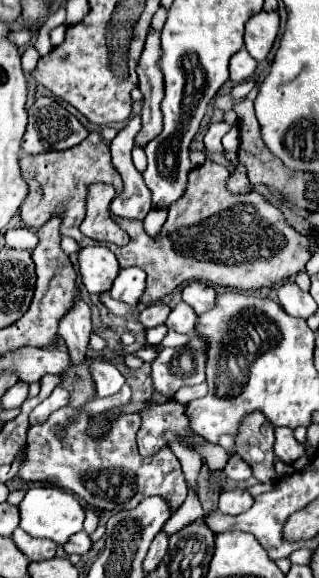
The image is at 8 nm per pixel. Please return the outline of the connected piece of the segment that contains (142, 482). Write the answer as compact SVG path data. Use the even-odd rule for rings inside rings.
M73 406L57 410L45 424L31 426L25 458L19 466L19 478L25 482L47 482L59 486L71 494L77 494L79 500L87 502L99 512L131 510L143 498L155 494L171 502L171 512L183 504L183 498L187 496L187 484L175 454L171 454L169 448L161 448L155 456L143 458L137 450L135 434L141 426L139 414L113 416L109 430L99 438L89 432L91 426L93 416ZM63 426L65 434L59 436Z

